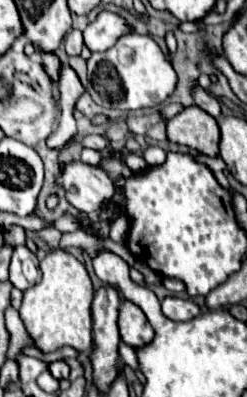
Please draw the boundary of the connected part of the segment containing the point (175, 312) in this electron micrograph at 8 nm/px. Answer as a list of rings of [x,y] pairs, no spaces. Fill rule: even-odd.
[[[165,298],[161,302],[161,310],[169,320],[177,320],[177,322],[187,322],[199,316],[201,312],[201,308],[193,300],[185,300],[185,298]]]

